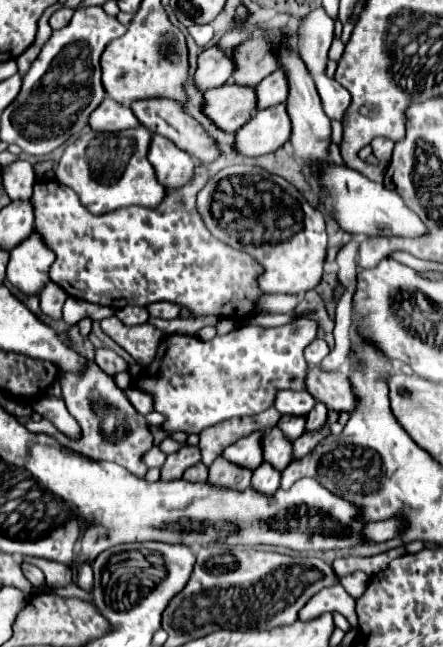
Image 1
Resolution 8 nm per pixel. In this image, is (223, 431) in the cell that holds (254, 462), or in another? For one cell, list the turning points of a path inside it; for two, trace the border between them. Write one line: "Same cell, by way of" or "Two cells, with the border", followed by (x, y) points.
Two cells, with the border (223, 455), (224, 450), (230, 444), (234, 444), (234, 442), (253, 434), (255, 431), (269, 429)

